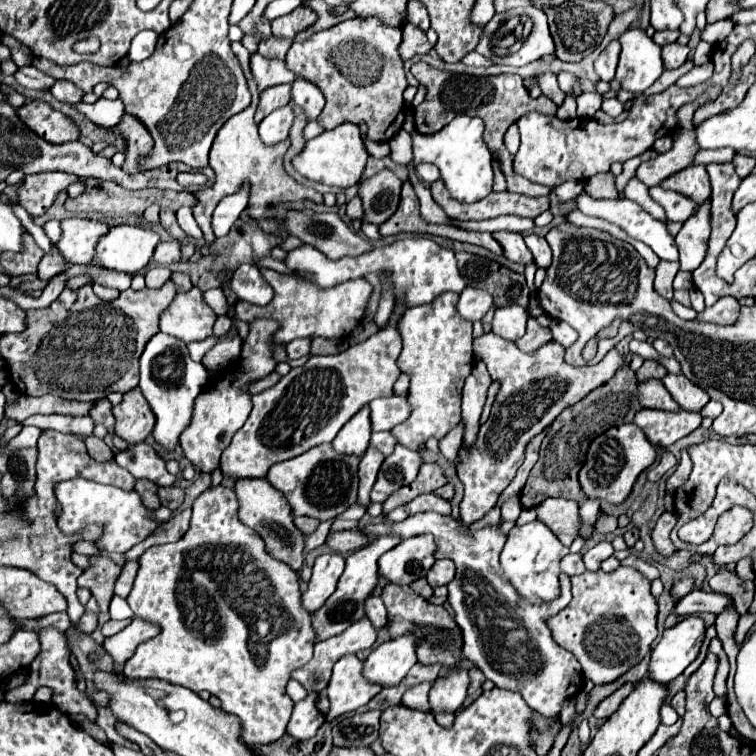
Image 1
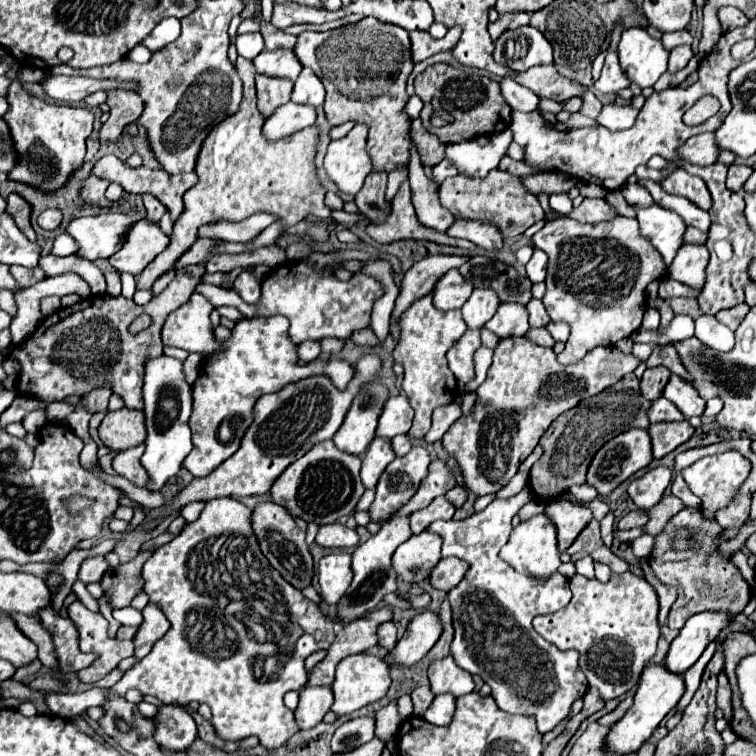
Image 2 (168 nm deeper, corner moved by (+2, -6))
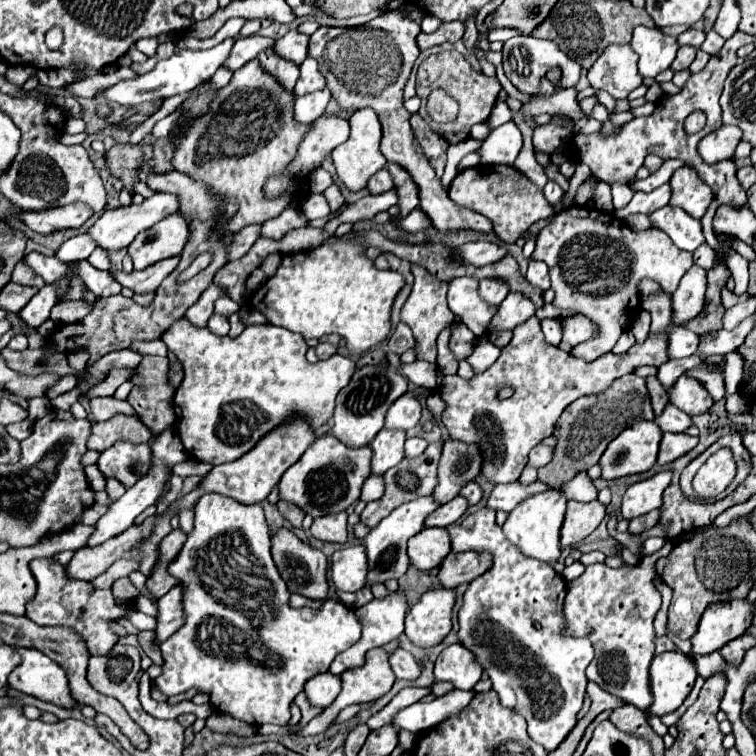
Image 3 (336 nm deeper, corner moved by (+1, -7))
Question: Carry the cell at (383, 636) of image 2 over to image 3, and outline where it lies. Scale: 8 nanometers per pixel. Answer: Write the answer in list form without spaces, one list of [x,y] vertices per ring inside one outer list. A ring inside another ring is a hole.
[[[401,648],[391,654],[391,668],[393,668],[395,676],[403,678],[403,680],[417,680],[421,674],[421,668],[415,662],[415,658]]]

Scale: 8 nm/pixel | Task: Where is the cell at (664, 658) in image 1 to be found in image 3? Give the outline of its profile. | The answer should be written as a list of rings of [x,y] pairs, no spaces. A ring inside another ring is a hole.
[[[749,600],[717,602],[703,614],[695,636],[691,638],[693,654],[721,650],[727,642],[743,636],[753,620],[755,606]]]

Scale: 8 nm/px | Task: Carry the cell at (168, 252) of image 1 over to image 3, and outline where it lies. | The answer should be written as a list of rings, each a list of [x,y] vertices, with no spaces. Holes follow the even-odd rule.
[[[261,224],[247,226],[247,228],[243,228],[241,232],[237,232],[237,234],[235,234],[235,244],[231,244],[231,248],[229,248],[231,260],[237,260],[237,258],[245,256],[245,254],[251,250],[251,246],[255,244],[255,240],[257,240],[259,236],[261,236]]]

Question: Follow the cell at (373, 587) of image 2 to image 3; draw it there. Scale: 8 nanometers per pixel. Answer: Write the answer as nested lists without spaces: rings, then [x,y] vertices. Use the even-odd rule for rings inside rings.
[[[423,496],[423,498],[415,498],[411,502],[405,502],[401,506],[395,508],[395,512],[391,512],[389,516],[385,516],[375,530],[369,530],[369,534],[363,538],[363,544],[367,548],[367,558],[369,558],[369,578],[367,584],[375,584],[375,582],[385,582],[389,578],[401,578],[407,568],[409,568],[409,556],[407,556],[407,542],[411,536],[415,536],[421,528],[425,518],[435,512],[441,504],[433,498],[433,496]]]

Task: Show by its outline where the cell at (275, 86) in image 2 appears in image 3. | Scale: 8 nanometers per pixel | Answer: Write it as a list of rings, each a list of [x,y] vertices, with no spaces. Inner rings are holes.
[[[267,48],[267,50],[259,52],[257,58],[263,64],[263,68],[267,68],[267,72],[271,72],[287,90],[295,88],[295,82],[299,78],[299,66],[297,64],[277,56],[273,48]]]

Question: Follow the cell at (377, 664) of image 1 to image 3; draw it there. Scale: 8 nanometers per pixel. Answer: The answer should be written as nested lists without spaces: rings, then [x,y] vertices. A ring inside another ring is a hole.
[[[431,588],[407,612],[405,636],[421,648],[439,644],[451,632],[451,612],[455,606],[453,588]]]

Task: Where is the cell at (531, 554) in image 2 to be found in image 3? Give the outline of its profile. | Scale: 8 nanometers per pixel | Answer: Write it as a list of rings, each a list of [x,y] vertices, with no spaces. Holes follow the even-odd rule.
[[[549,488],[545,492],[525,498],[507,514],[507,520],[503,524],[503,532],[505,532],[507,540],[511,540],[525,556],[537,558],[547,564],[557,562],[557,558],[561,554],[559,552],[559,530],[563,524],[565,502],[567,502],[567,498],[557,488]]]

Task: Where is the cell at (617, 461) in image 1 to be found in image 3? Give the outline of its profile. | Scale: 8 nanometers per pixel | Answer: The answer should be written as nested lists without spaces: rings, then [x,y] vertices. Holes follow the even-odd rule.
[[[637,422],[625,428],[601,456],[601,470],[605,480],[615,480],[629,474],[647,472],[659,452],[663,432],[655,422]]]

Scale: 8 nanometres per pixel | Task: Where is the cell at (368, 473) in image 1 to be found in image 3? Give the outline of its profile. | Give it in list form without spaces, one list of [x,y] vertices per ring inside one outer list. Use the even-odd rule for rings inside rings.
[[[383,428],[375,440],[371,442],[373,448],[373,460],[371,460],[371,472],[373,474],[385,474],[389,468],[399,464],[403,460],[403,442],[405,432],[403,430],[387,430]]]

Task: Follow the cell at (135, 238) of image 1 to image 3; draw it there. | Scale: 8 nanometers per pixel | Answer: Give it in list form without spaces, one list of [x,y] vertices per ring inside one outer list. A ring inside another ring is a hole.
[[[175,212],[149,230],[139,232],[137,238],[129,244],[135,270],[143,270],[159,260],[179,256],[189,242],[189,226],[191,216]]]

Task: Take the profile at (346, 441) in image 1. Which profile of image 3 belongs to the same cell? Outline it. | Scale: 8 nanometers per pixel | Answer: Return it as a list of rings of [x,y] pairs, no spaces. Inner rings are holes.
[[[363,366],[359,368],[351,382],[339,392],[337,406],[333,414],[331,434],[339,438],[349,448],[367,446],[375,434],[385,426],[385,414],[389,406],[407,392],[409,384],[403,374],[399,374],[393,366]]]

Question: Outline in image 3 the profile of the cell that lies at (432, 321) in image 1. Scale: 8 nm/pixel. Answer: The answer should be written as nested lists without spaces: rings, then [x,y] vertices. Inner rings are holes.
[[[411,264],[411,272],[415,276],[415,284],[413,284],[413,290],[401,310],[401,320],[413,330],[413,336],[417,340],[417,346],[415,346],[415,352],[417,352],[417,360],[427,360],[427,362],[435,362],[437,358],[437,336],[443,328],[447,328],[453,320],[455,320],[455,314],[447,308],[447,300],[445,300],[445,294],[447,294],[447,288],[449,284],[443,282],[443,280],[437,280],[435,276],[431,276],[423,266],[419,264]]]

